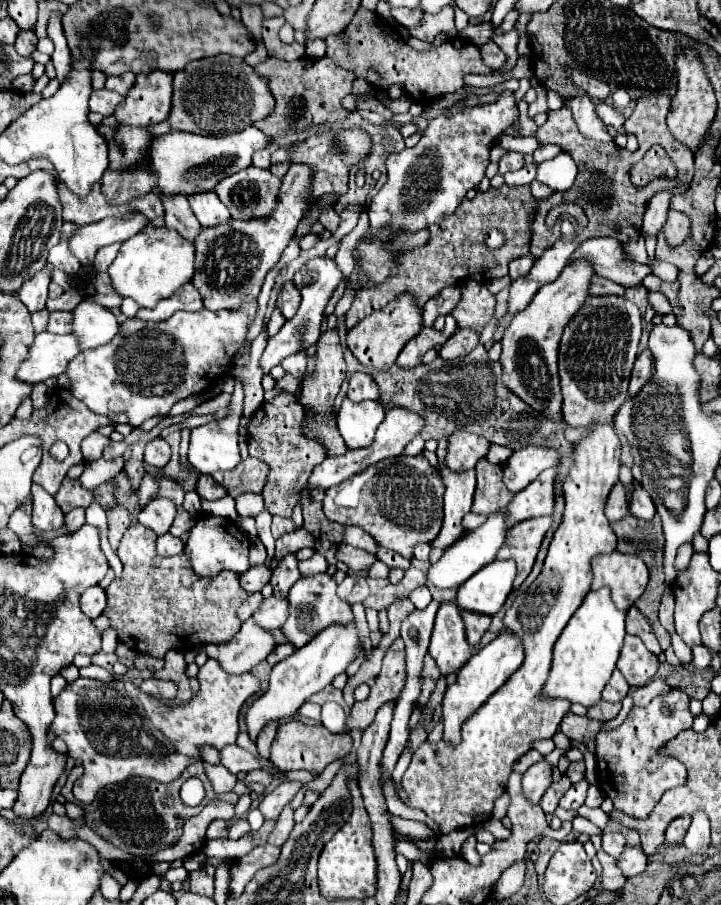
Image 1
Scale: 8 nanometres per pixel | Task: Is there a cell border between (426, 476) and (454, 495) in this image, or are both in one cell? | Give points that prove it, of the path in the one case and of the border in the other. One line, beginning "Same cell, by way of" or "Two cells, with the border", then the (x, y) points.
Two cells, with the border (432, 545), (432, 541), (435, 538), (437, 538), (439, 532), (441, 531), (444, 518), (443, 502), (445, 487), (443, 481), (441, 480), (439, 470)

